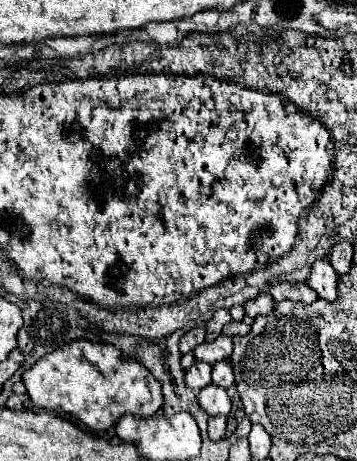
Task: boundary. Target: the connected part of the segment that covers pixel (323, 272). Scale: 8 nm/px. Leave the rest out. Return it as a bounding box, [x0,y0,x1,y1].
[306,258,338,302]

